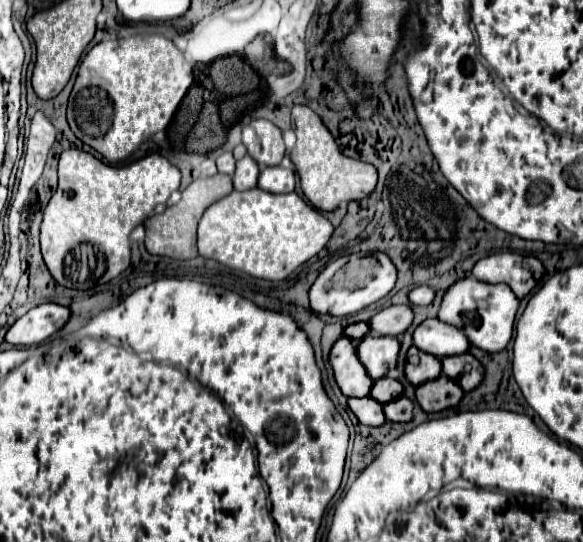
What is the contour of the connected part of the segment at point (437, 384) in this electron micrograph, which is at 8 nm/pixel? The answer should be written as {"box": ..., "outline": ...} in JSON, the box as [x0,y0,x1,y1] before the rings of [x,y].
{"box":[416,375,464,413],"outline":[[[440,375],[438,379],[416,387],[416,399],[426,413],[450,409],[458,405],[462,397],[464,397],[462,387],[458,387],[458,383],[454,383],[452,379],[446,379],[446,375]]]}

